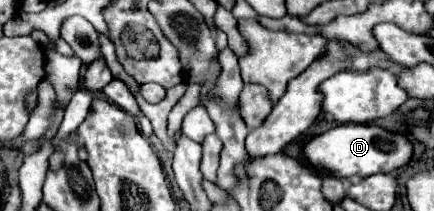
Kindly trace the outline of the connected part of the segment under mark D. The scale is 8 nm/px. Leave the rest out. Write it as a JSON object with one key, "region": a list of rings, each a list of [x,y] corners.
{"region":[[[341,124],[335,126],[315,138],[311,138],[301,154],[309,162],[309,166],[317,168],[319,172],[331,174],[335,178],[365,178],[379,172],[391,172],[409,162],[413,152],[411,142],[397,132],[383,130],[379,126],[367,124]]]}

